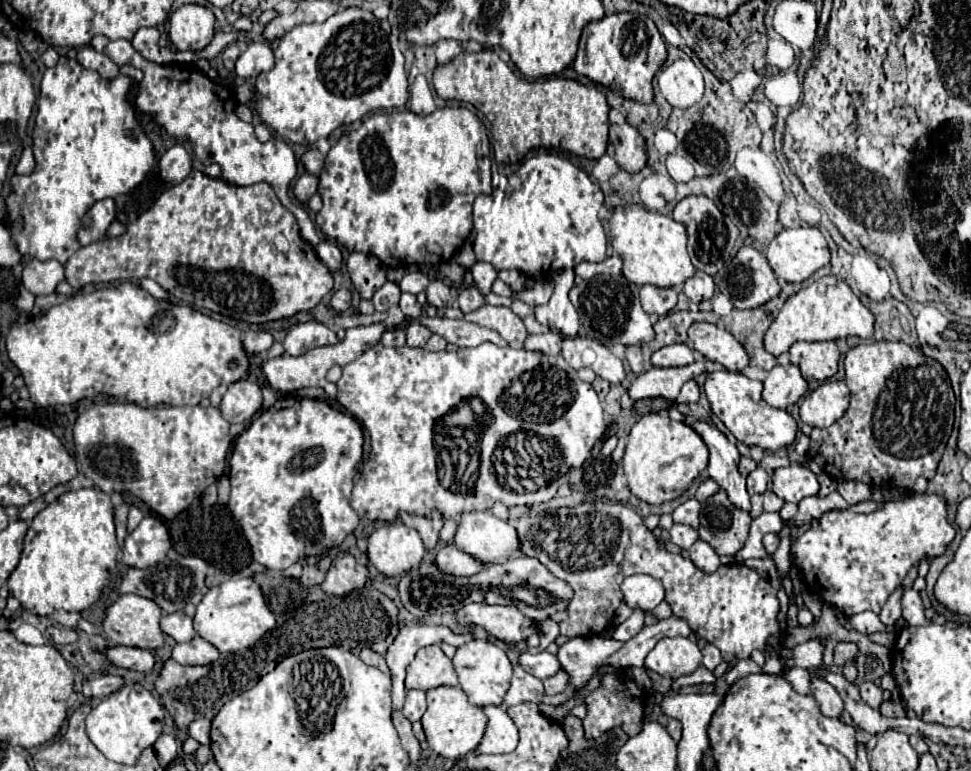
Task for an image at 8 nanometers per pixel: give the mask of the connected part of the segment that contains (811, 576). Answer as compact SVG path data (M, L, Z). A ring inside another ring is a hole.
M911 493L907 501L891 501L875 513L825 513L819 523L791 541L791 555L819 599L851 617L861 611L879 613L907 571L923 557L943 555L953 537L955 529L947 523L943 499Z

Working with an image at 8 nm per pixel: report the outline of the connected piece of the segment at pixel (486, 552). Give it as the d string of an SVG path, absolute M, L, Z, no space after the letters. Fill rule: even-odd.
M489 511L463 513L459 517L455 545L487 567L495 565L497 559L521 551L517 529Z

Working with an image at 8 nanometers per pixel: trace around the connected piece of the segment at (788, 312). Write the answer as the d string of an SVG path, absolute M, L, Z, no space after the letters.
M829 275L803 287L799 293L785 301L777 319L765 333L765 349L779 357L781 353L787 353L795 341L831 341L851 335L869 339L873 335L873 323L873 313L859 301L859 297L855 297L849 285L843 279Z

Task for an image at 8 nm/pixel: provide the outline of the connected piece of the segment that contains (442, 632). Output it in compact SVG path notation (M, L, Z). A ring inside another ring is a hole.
M413 623L413 625L405 625L399 629L395 641L389 645L385 659L387 665L391 669L391 682L392 682L392 707L397 711L403 709L403 701L407 695L405 689L405 669L407 665L413 661L415 653L421 647L445 641L449 645L459 647L461 643L473 639L469 633L461 633L455 635L453 631L449 631L443 625L423 625L423 623Z

